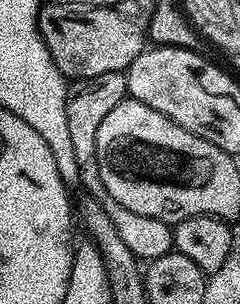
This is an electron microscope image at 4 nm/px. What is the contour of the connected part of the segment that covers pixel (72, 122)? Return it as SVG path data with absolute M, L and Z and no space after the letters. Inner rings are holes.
M125 71L99 73L99 77L83 77L72 80L65 92L65 108L67 109L67 126L71 129L71 142L75 152L75 162L79 165L80 186L86 187L88 198L99 201L111 217L119 237L131 249L133 256L139 261L152 261L163 257L168 251L174 250L173 227L159 221L155 217L143 217L143 213L131 213L127 205L119 205L111 193L103 185L103 177L99 177L99 157L97 156L97 138L99 125L103 125L103 117L115 109L128 96L129 86L125 80Z

